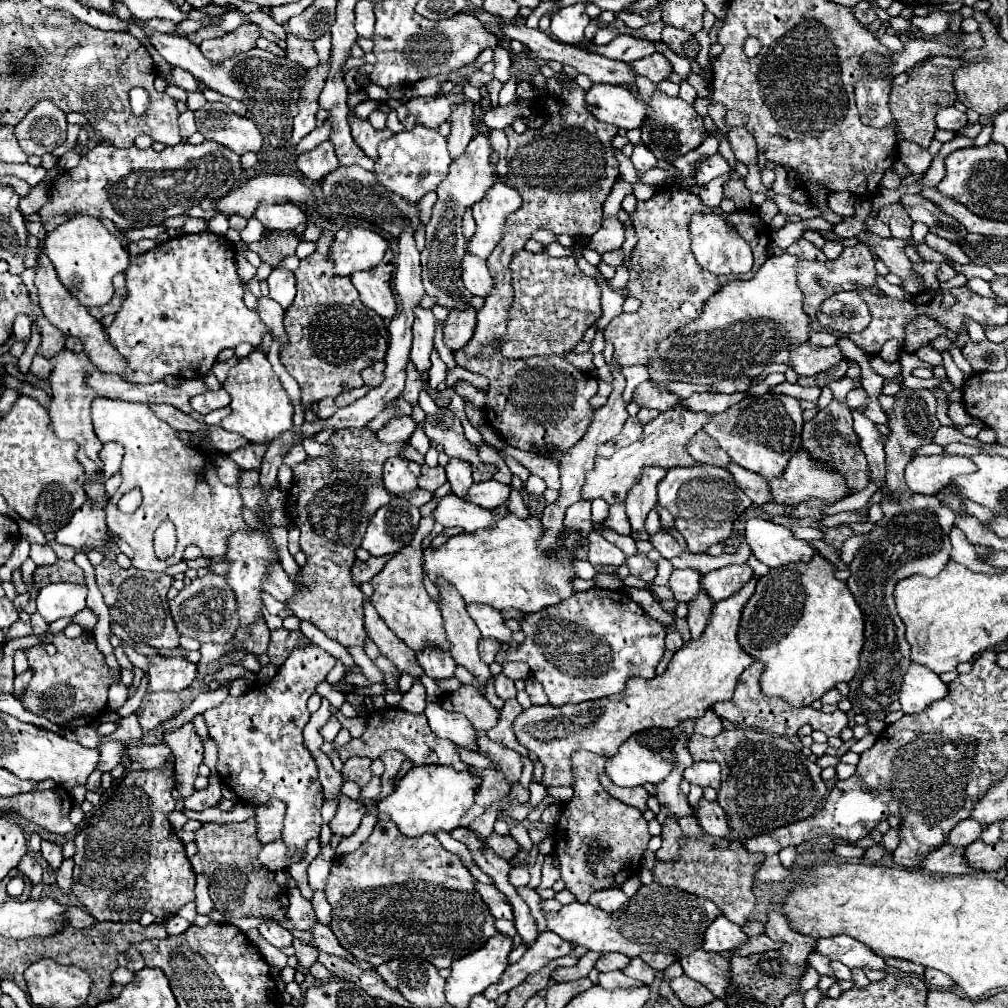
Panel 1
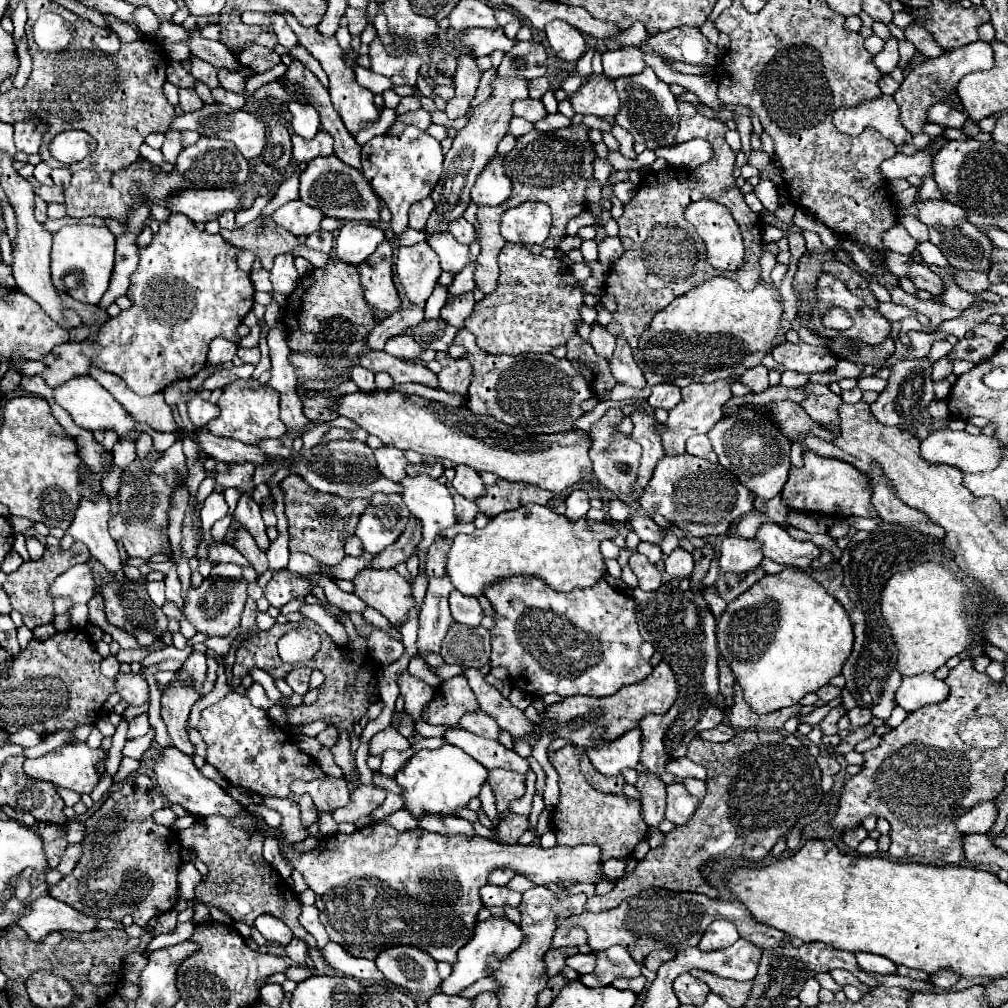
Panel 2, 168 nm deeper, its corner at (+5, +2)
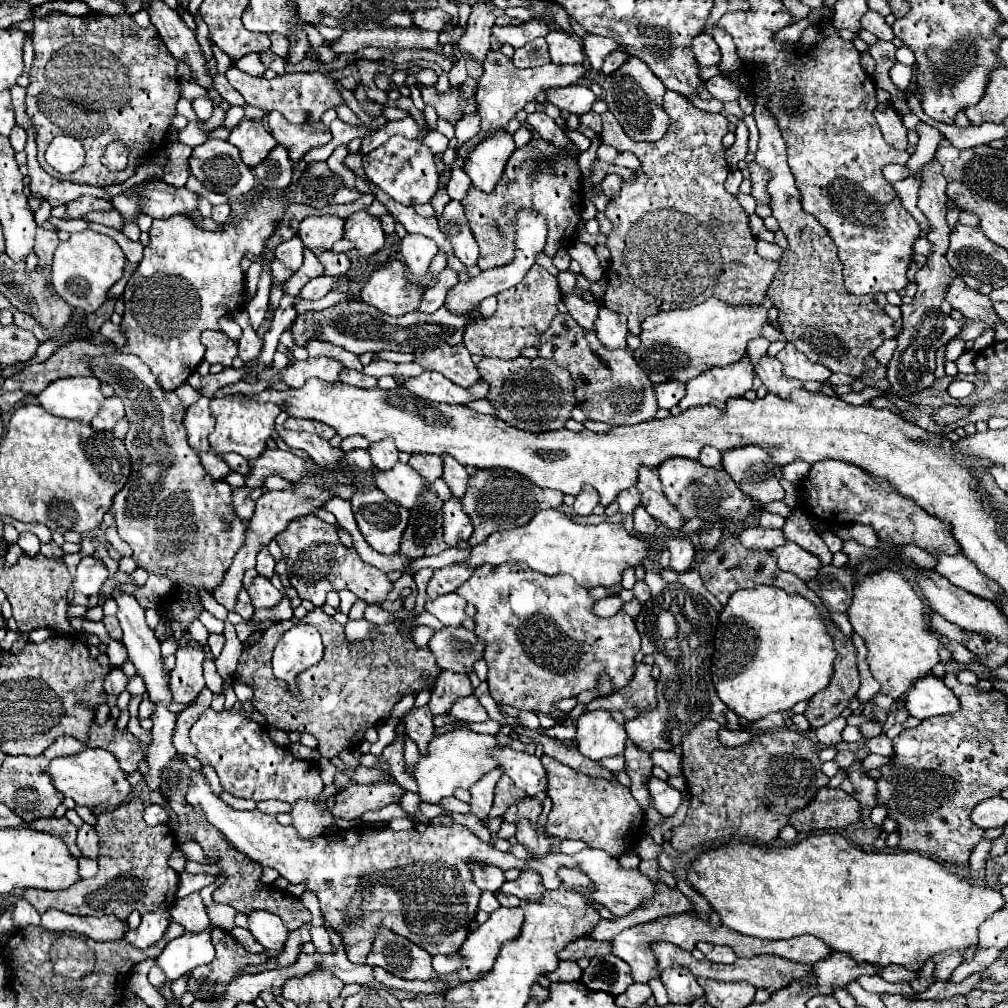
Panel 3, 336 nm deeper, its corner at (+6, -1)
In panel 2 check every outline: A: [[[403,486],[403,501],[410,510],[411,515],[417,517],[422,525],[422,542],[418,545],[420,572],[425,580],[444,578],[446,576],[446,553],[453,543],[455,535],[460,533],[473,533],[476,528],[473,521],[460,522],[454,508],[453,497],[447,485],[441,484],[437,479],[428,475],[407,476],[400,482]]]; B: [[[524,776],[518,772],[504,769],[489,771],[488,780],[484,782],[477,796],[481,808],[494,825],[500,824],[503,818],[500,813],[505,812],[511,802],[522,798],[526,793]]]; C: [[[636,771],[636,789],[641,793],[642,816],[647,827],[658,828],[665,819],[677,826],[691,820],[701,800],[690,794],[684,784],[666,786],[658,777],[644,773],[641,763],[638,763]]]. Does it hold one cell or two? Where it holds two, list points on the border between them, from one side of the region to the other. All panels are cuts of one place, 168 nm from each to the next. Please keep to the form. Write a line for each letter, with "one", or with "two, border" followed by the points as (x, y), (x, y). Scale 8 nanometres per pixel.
A: two, border (460, 523), (443, 529), (433, 539), (423, 557), (422, 573)
B: two, border (488, 780), (494, 797), (499, 813)
C: two, border (666, 786), (664, 815), (666, 818)

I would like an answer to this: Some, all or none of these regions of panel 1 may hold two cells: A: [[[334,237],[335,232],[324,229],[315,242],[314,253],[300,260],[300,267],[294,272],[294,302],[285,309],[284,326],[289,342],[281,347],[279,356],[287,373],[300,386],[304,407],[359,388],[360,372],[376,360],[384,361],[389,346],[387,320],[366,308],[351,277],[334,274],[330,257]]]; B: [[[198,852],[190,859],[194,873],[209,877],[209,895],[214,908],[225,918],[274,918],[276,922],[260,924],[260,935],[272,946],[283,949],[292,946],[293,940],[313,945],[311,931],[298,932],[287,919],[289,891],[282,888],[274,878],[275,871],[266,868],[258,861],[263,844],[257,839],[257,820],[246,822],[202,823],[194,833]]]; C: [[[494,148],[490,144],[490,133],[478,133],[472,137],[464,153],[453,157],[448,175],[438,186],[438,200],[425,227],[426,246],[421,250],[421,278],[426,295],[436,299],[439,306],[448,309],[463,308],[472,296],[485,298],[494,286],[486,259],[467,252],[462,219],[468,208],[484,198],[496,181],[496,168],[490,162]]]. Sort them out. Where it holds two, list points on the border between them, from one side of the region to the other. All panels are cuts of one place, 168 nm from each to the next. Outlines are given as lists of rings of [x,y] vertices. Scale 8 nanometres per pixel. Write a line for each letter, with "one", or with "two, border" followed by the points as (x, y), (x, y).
A: one
B: two, border (276, 921), (284, 926), (295, 938)
C: two, border (466, 251), (459, 262), (460, 277), (463, 285), (473, 295)

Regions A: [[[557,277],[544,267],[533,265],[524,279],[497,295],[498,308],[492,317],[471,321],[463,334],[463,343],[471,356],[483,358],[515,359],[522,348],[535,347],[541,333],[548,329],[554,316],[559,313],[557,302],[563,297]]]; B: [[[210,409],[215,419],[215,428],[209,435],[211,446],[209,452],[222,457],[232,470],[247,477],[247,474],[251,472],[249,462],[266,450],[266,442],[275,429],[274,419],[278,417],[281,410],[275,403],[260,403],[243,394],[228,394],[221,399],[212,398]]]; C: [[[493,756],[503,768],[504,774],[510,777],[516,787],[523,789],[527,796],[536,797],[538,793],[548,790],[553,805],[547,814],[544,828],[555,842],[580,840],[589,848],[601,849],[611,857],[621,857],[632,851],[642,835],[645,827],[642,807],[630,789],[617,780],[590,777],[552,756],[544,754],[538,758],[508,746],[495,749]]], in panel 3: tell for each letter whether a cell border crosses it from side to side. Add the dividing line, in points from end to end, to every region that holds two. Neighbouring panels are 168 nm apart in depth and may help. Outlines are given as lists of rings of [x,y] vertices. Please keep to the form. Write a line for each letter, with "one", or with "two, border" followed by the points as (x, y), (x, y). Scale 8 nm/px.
A: one
B: two, border (211, 448), (221, 453), (238, 453), (249, 461)
C: two, border (541, 758), (541, 763), (548, 774), (547, 788)

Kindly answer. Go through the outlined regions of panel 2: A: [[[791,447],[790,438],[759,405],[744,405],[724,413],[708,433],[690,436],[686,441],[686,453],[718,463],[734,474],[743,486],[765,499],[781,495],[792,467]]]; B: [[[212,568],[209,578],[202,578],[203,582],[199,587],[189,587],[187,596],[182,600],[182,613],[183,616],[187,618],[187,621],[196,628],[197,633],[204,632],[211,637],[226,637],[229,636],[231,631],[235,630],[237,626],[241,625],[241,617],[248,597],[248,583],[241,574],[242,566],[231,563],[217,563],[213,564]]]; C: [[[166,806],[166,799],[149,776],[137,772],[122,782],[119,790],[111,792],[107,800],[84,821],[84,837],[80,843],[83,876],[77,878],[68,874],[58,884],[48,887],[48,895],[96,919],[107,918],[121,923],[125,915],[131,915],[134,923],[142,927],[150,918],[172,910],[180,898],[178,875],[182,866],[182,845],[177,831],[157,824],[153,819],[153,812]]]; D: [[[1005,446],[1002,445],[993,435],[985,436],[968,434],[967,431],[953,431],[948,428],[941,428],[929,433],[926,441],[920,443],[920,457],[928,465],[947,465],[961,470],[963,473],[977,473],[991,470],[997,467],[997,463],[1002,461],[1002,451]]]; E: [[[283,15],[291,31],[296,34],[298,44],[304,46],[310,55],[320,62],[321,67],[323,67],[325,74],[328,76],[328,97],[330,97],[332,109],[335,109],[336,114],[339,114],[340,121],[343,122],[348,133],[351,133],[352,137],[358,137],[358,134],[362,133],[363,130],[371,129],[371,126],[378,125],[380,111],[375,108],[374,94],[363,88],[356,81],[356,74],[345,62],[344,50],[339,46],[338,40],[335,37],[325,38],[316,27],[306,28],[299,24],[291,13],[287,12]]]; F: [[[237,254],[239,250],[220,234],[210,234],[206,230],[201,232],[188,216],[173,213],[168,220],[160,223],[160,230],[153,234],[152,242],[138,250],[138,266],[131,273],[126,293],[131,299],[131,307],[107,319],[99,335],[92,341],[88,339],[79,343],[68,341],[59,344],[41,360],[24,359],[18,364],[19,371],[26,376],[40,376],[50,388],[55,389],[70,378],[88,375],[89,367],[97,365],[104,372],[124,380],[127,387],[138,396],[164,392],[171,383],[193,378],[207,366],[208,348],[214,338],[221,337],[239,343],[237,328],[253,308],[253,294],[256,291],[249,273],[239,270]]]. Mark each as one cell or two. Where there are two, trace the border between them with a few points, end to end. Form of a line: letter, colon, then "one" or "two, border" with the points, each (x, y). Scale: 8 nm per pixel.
A: two, border (706, 433), (705, 435), (712, 446), (718, 462)
B: one
C: one
D: one
E: one
F: one

